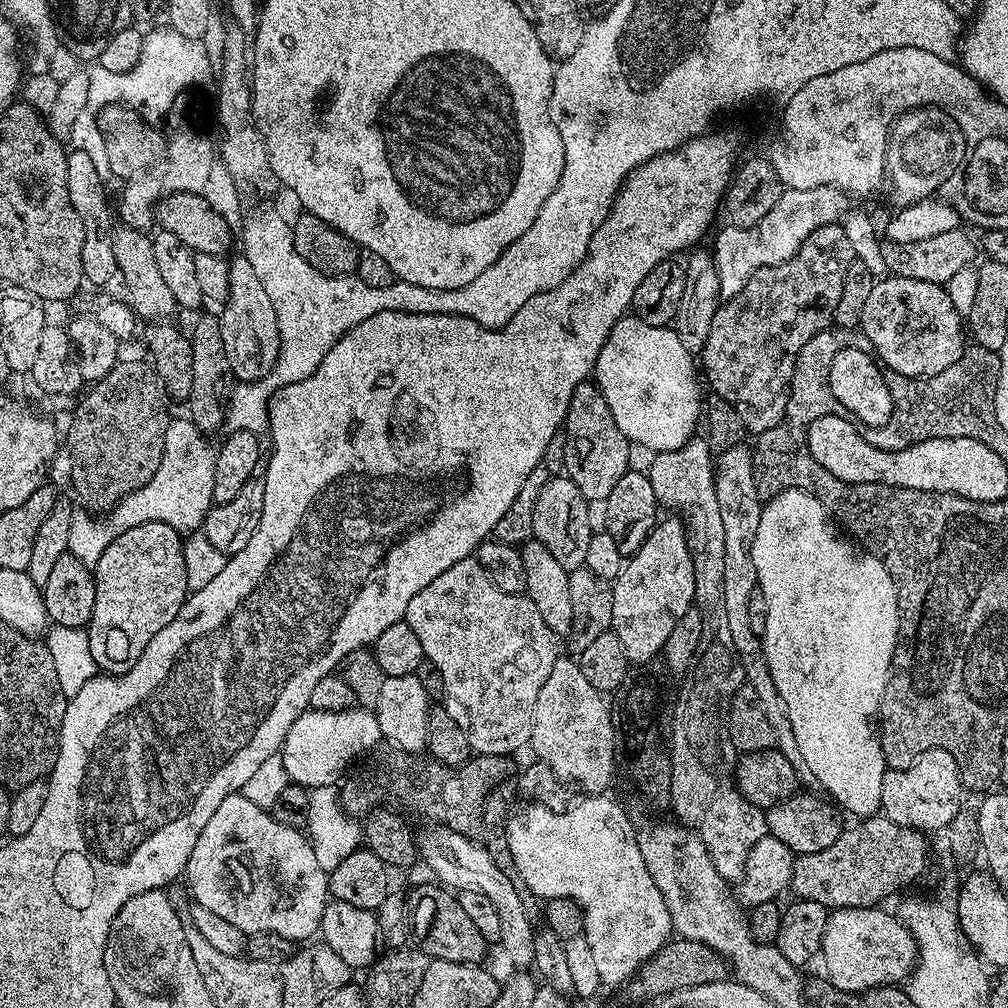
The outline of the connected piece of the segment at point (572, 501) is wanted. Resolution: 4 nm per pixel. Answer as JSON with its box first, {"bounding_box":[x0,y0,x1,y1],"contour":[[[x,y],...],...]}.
{"bounding_box":[532,474,594,569],"contour":[[[557,474],[548,480],[534,502],[532,535],[535,540],[542,542],[542,546],[546,546],[546,550],[550,550],[555,560],[566,569],[584,567],[586,550],[590,547],[590,538],[594,531],[588,508],[590,502],[564,474]]]}

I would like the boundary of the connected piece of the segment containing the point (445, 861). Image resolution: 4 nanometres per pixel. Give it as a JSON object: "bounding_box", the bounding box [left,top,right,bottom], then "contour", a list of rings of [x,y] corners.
{"bounding_box":[418,826,536,970],"contour":[[[428,826],[418,836],[418,856],[434,875],[439,883],[448,890],[474,890],[478,894],[486,894],[490,902],[496,904],[498,918],[502,918],[502,938],[499,947],[516,963],[520,970],[527,969],[534,958],[534,938],[536,932],[532,928],[532,920],[528,917],[528,908],[520,897],[521,889],[511,875],[500,869],[500,864],[471,836],[463,836],[453,828]]]}

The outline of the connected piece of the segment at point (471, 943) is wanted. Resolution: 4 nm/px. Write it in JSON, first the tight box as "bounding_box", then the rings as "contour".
{"bounding_box":[410,887,490,965],"contour":[[[435,887],[422,889],[416,896],[416,905],[410,908],[410,932],[415,943],[434,960],[483,965],[484,955],[490,951],[488,941],[478,934],[478,926],[474,926],[466,910],[462,910],[459,899],[451,891]]]}

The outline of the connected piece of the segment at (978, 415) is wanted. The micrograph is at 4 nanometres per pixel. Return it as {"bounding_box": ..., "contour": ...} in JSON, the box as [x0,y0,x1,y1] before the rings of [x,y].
{"bounding_box":[860,346,1000,448],"contour":[[[975,346],[965,347],[960,360],[954,366],[946,366],[933,376],[917,378],[903,376],[897,372],[888,372],[884,381],[890,390],[892,413],[890,422],[877,428],[860,428],[860,436],[870,442],[870,446],[879,448],[908,448],[911,444],[926,442],[930,438],[974,438],[975,440],[991,441],[992,435],[997,435],[996,423],[996,383],[1000,373],[1000,354],[985,348]]]}

